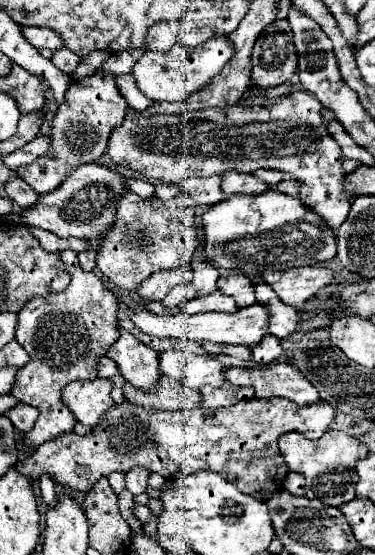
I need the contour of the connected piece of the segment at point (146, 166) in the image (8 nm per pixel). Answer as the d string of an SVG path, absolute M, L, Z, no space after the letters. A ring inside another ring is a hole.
M304 90L280 96L266 108L236 104L230 108L156 116L144 116L128 108L124 122L112 130L106 152L116 164L160 182L178 182L198 174L224 174L228 170L254 172L258 168L278 168L280 172L296 176L300 182L300 200L336 232L350 212L352 196L344 192L344 156L324 128L322 108L324 106Z

